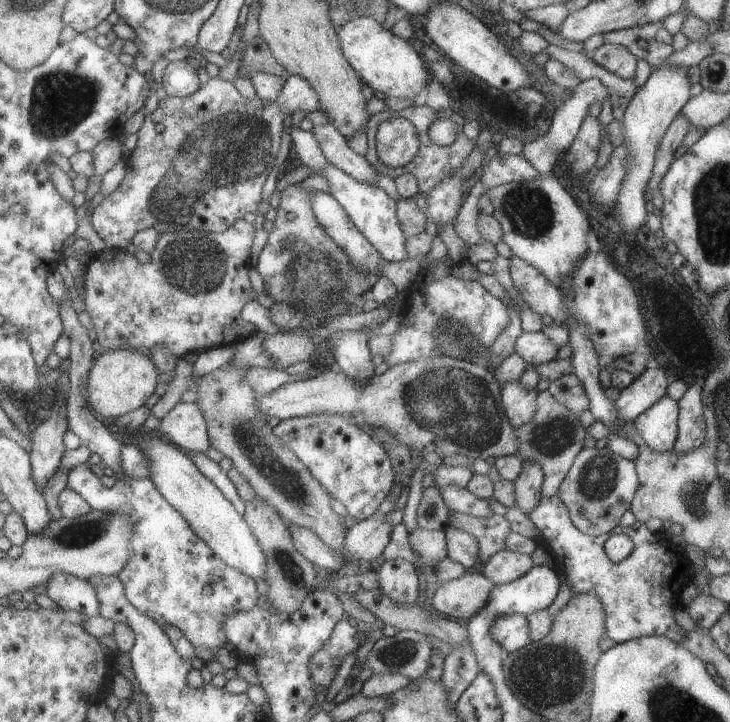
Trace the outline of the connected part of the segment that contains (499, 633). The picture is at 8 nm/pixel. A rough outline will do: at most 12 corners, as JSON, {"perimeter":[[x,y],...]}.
{"perimeter":[[518,613],[500,615],[489,634],[505,653],[531,641],[527,620]]}

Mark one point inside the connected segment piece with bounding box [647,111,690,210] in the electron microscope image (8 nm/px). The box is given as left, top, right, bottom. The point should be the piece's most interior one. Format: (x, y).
(679, 126)

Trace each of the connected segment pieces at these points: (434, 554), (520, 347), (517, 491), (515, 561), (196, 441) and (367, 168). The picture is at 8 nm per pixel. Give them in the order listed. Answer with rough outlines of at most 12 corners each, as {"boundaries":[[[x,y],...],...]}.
{"boundaries":[[[421,526],[409,534],[427,563],[448,557],[446,529]],[[541,331],[523,332],[513,348],[525,365],[554,360],[558,351]],[[525,460],[513,481],[516,507],[525,515],[539,503],[539,464]],[[504,549],[479,572],[499,586],[524,576],[530,556]],[[179,401],[161,432],[181,450],[212,447],[208,423],[196,403]],[[332,124],[311,130],[326,158],[359,182],[377,185],[368,155]]]}

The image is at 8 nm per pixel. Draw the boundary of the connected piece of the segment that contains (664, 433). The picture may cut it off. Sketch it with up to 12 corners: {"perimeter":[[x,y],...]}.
{"perimeter":[[664,396],[634,420],[655,452],[677,436],[678,402]]}

